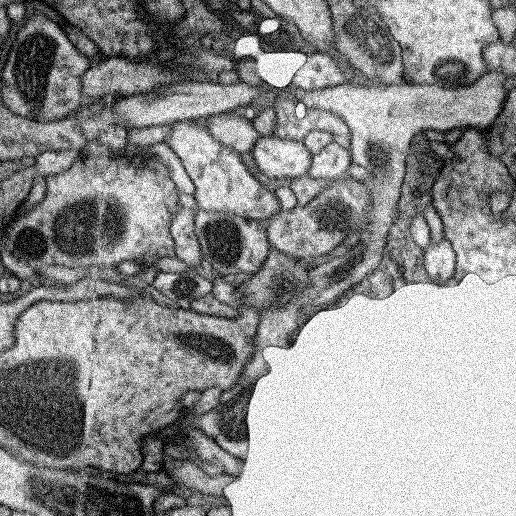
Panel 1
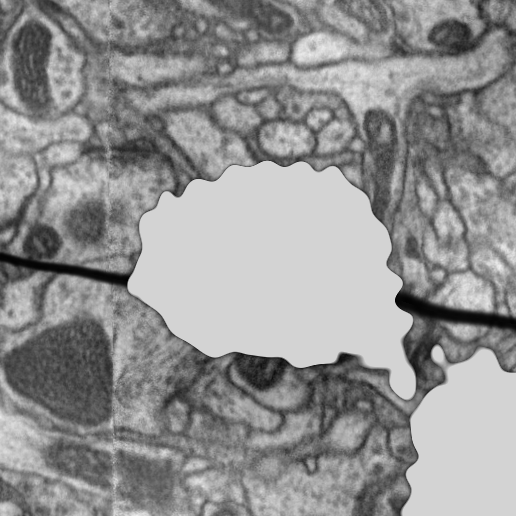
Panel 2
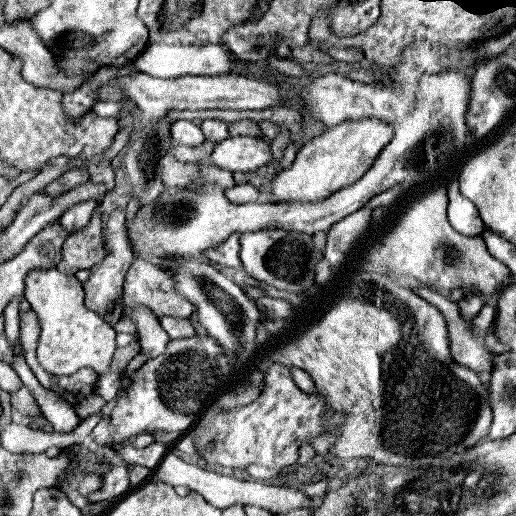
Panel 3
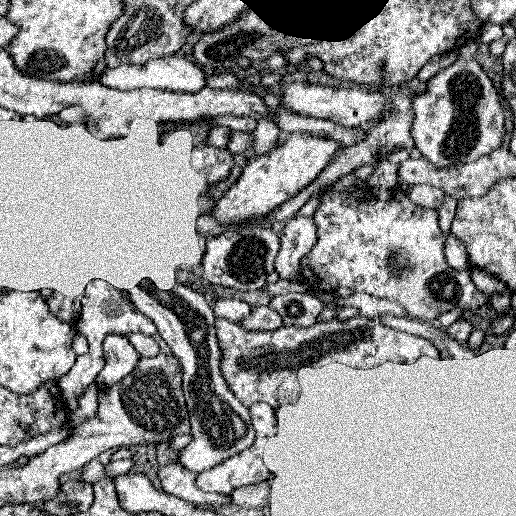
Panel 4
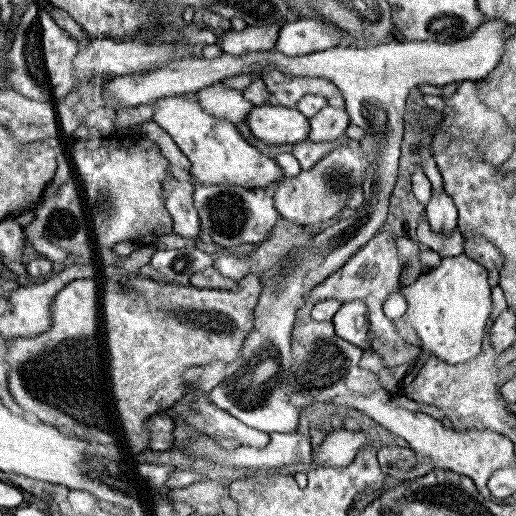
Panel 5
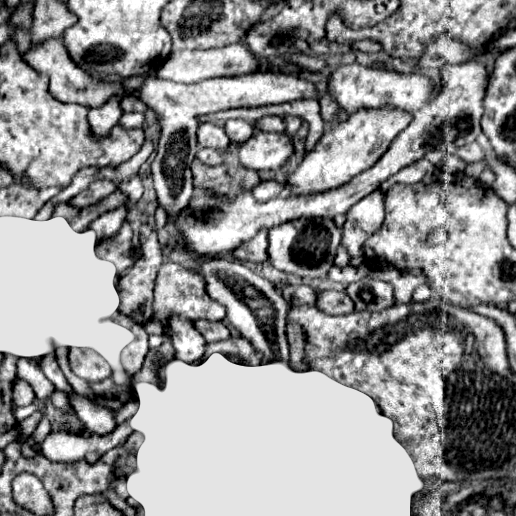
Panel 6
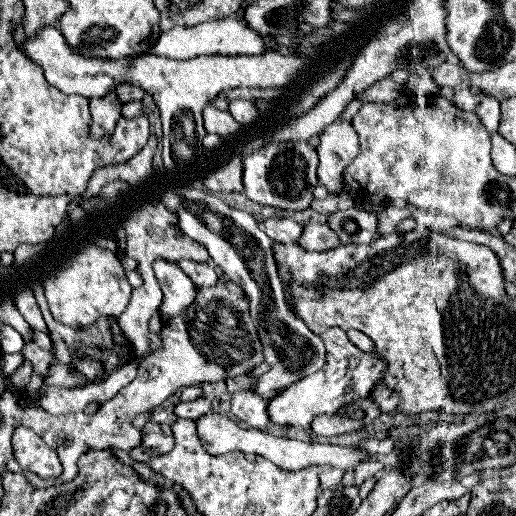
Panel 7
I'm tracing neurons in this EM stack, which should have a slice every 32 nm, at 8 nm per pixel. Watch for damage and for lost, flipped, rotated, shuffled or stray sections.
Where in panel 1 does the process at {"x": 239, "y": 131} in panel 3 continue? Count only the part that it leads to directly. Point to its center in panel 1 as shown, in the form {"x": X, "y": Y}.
{"x": 263, "y": 122}

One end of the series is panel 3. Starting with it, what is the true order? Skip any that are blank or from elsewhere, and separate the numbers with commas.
3, 6, 7, 4, 2, 5, 1

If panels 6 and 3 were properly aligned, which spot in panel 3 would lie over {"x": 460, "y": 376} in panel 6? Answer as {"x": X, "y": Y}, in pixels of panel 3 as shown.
{"x": 397, "y": 357}

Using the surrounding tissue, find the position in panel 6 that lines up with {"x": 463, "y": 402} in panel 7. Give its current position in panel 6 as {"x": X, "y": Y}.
{"x": 458, "y": 471}

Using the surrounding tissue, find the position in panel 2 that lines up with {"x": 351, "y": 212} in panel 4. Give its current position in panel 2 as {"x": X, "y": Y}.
{"x": 138, "y": 176}

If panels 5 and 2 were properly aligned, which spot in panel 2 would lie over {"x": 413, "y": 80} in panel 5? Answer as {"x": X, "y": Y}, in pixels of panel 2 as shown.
{"x": 417, "y": 92}

